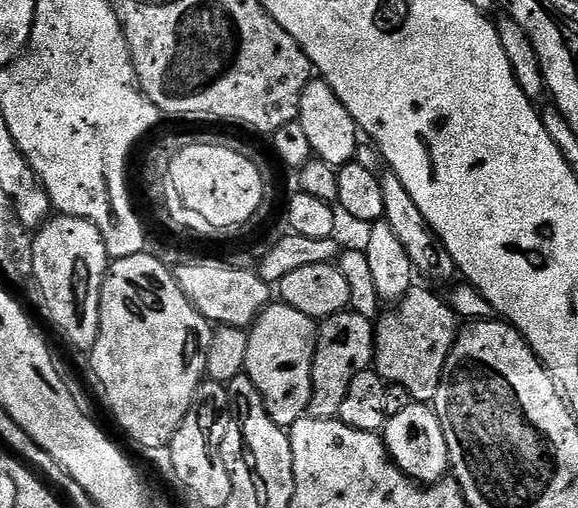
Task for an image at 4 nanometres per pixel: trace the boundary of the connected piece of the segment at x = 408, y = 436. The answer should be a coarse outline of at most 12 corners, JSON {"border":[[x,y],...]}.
{"border":[[433,406],[387,418],[394,463],[419,485],[451,474]]}

